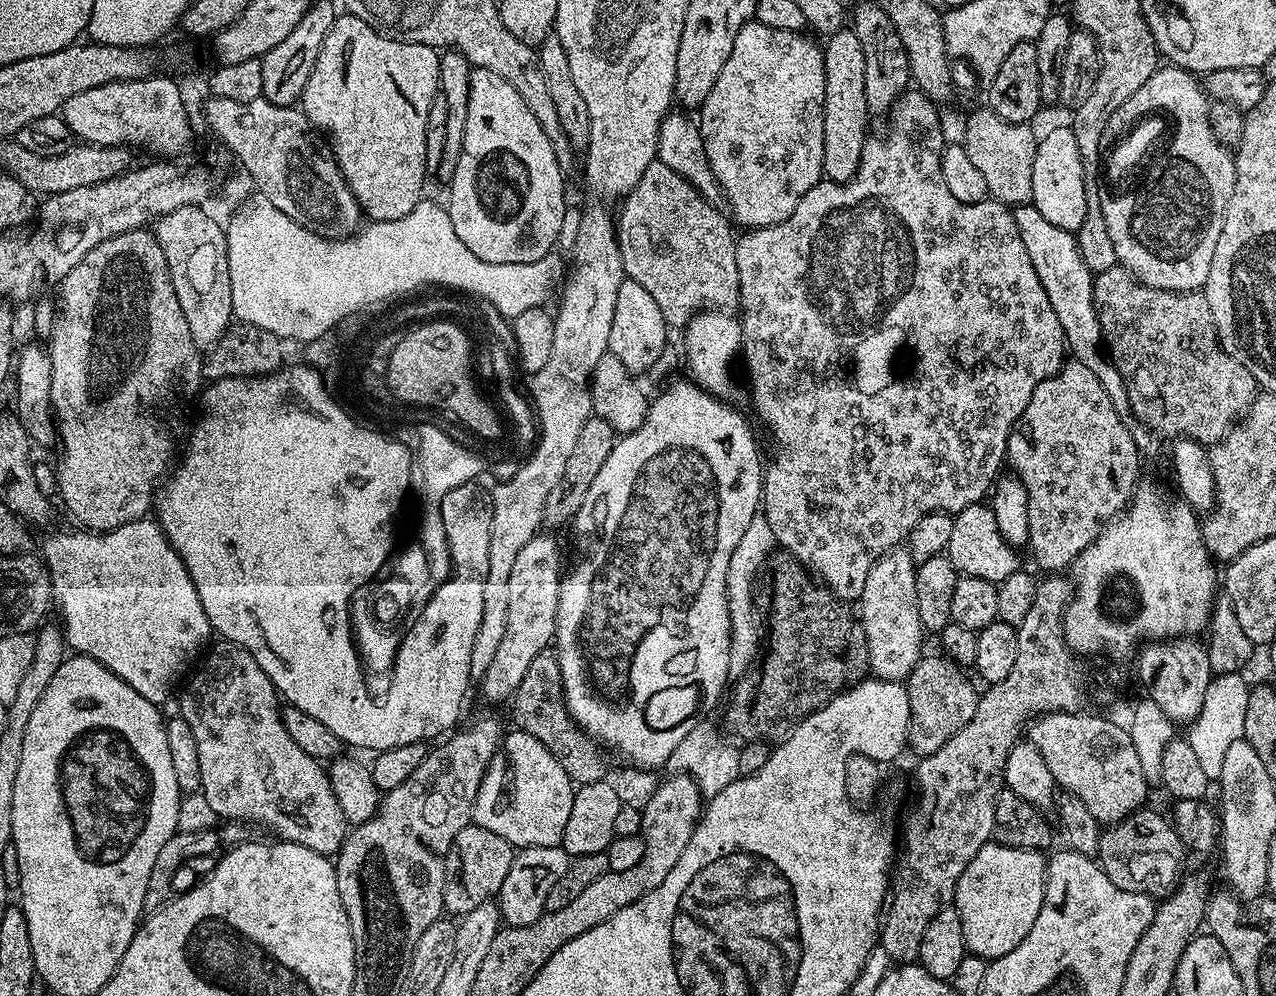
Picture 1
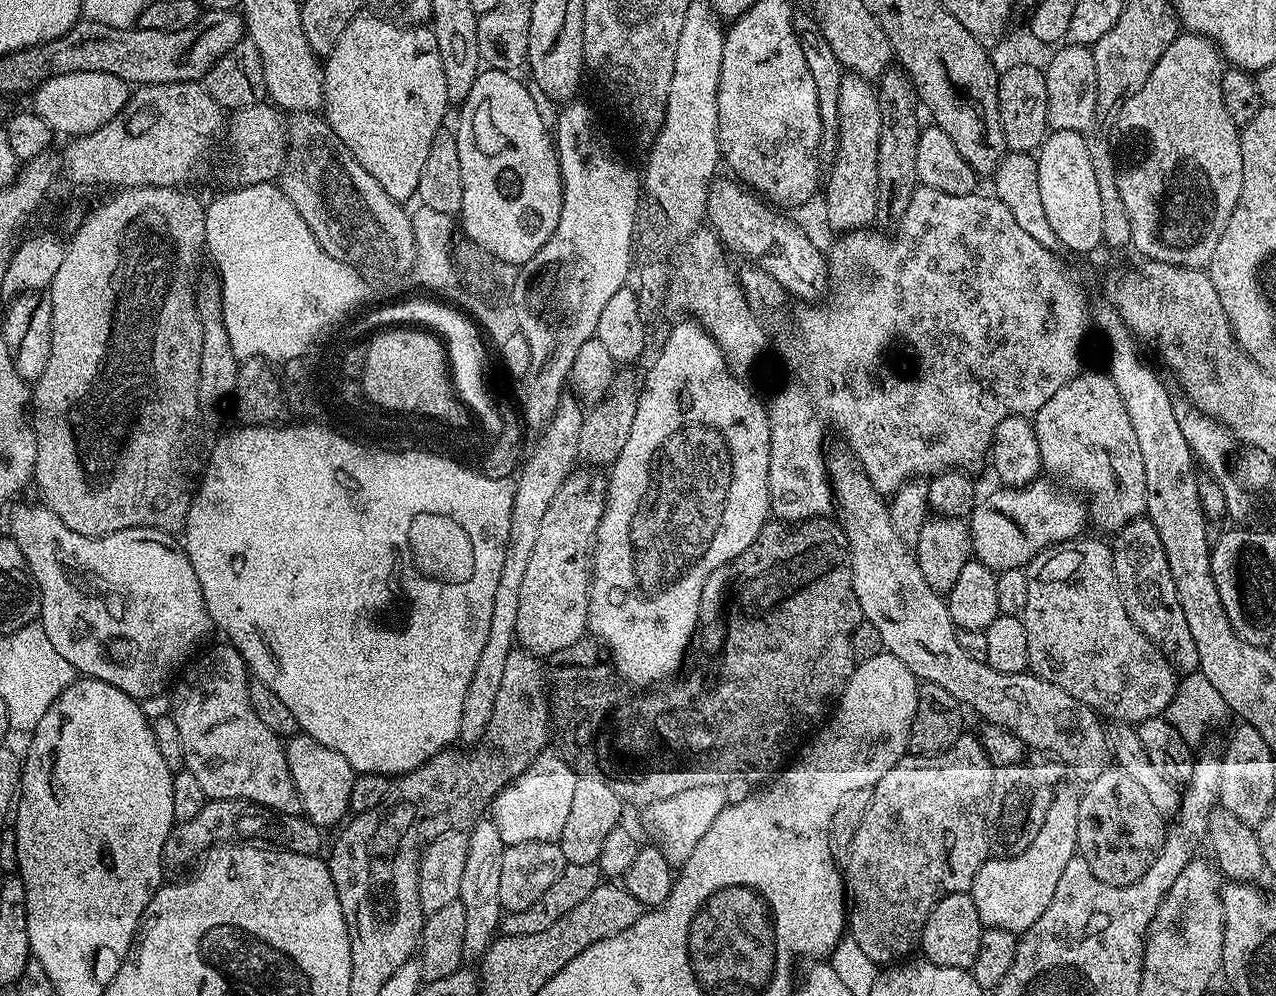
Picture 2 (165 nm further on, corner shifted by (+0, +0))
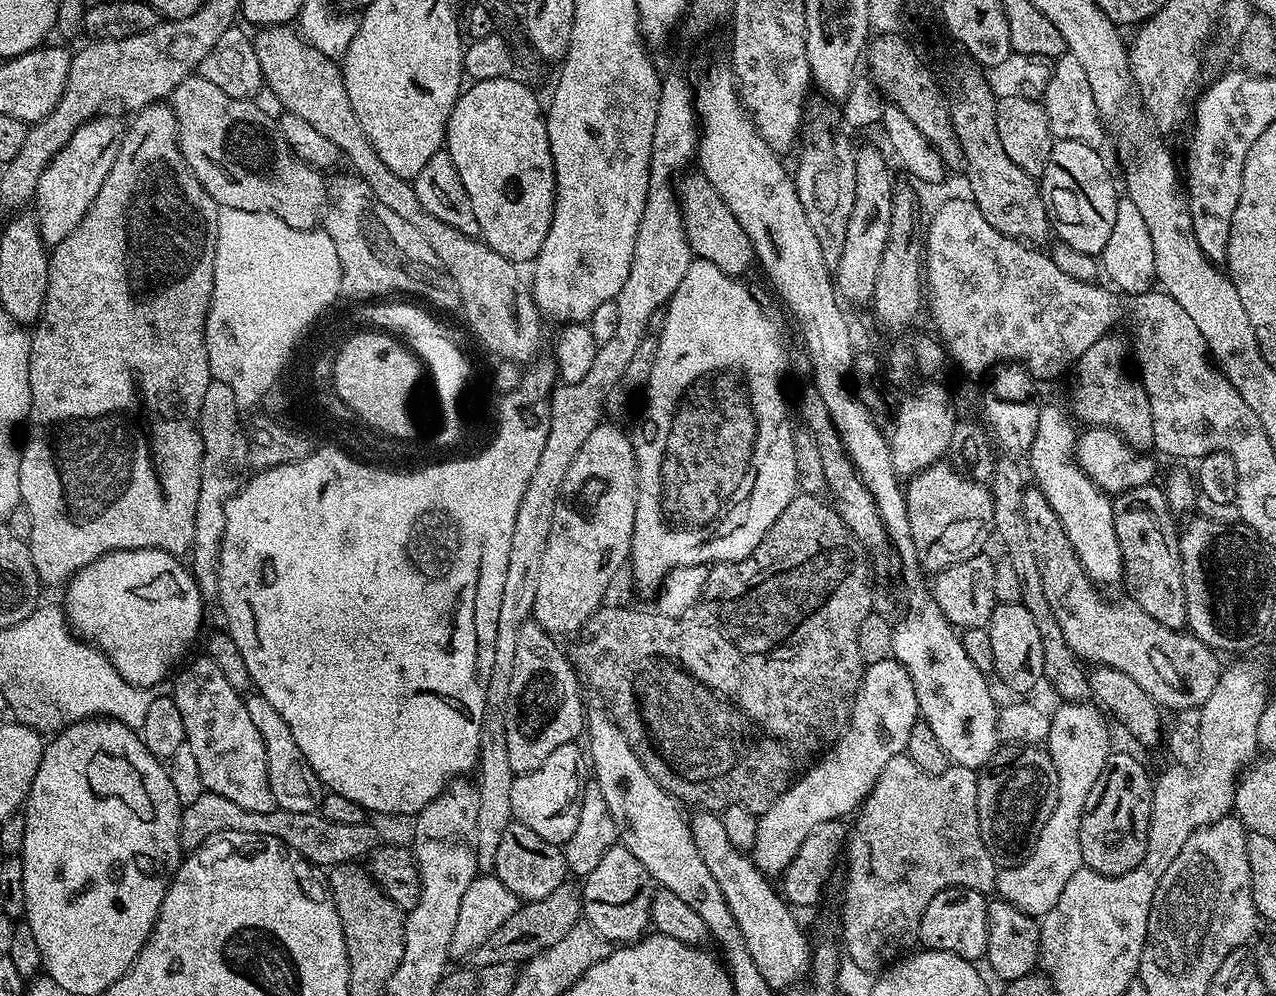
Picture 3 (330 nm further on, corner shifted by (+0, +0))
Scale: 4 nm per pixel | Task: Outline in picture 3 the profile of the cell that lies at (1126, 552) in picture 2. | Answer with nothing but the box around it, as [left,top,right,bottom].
[1112,482,1187,629]

